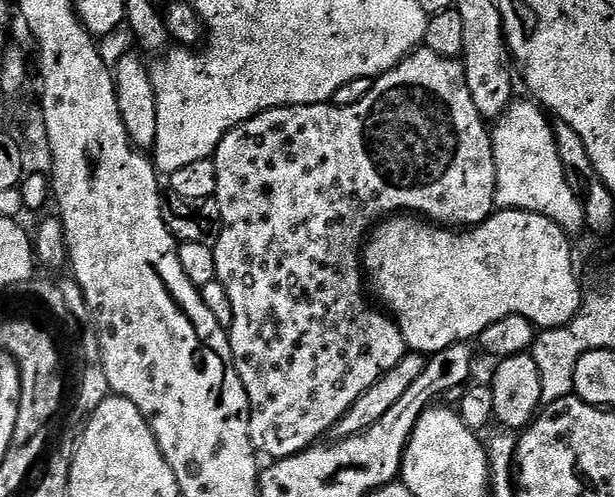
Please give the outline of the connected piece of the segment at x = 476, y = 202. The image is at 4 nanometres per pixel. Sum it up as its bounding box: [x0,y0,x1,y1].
[214,49,496,461]

